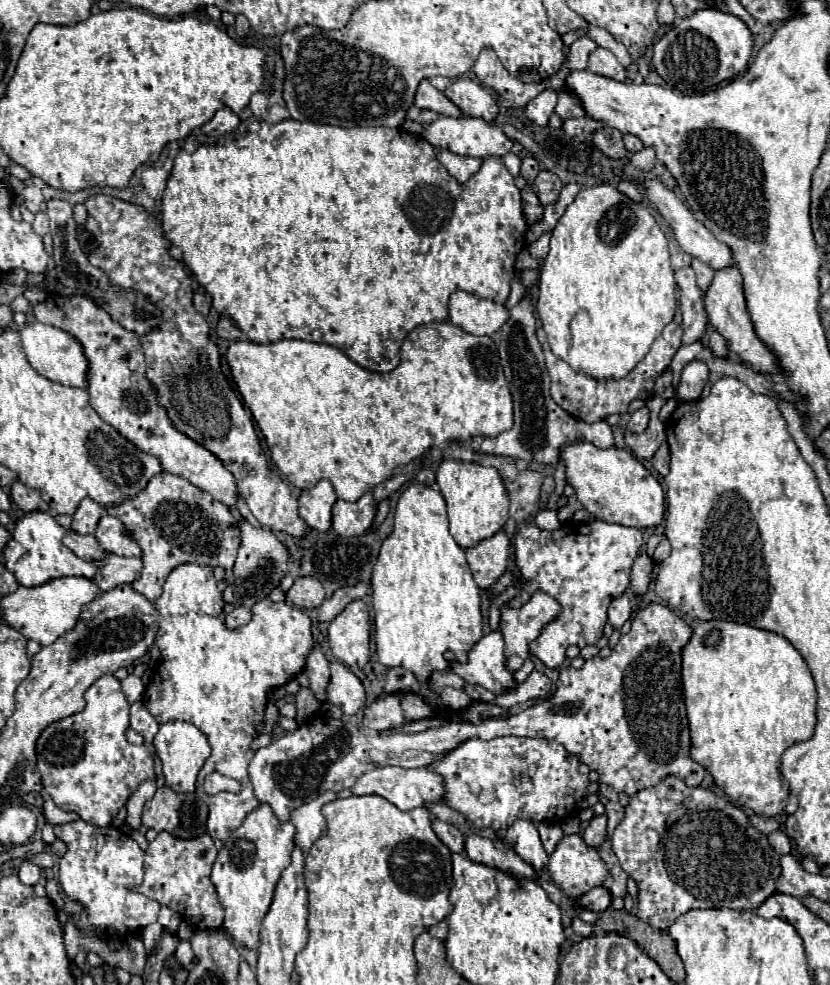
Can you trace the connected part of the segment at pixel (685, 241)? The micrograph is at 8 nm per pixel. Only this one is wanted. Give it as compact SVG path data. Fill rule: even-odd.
M648 179L648 181L644 181L644 187L646 187L646 197L656 205L656 209L660 211L660 215L670 223L670 227L674 229L676 241L680 243L680 247L682 247L686 253L690 253L692 257L696 257L696 259L700 259L702 263L710 265L714 271L724 269L724 267L734 267L734 265L736 265L736 263L734 263L734 257L732 257L732 249L730 249L728 245L720 243L664 183L660 183L660 181L656 181L656 179Z

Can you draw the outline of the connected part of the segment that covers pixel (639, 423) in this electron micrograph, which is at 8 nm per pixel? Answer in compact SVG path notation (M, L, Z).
M648 407L638 409L636 413L632 413L632 417L630 417L630 421L628 421L628 429L630 429L632 433L642 433L642 431L646 431L648 421L650 421L650 411L648 411Z

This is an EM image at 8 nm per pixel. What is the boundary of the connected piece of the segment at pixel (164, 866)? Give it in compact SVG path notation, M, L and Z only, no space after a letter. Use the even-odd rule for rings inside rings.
M162 831L146 849L146 873L144 883L138 887L138 891L176 911L182 919L190 921L194 929L220 929L224 921L224 909L210 881L210 871L216 855L218 849L208 833L194 839L174 839L174 835Z

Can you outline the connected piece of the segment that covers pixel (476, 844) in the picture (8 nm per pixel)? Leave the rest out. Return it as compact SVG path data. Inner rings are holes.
M468 835L464 841L464 851L466 851L468 859L472 859L472 861L508 871L520 879L534 879L536 877L536 871L528 863L524 863L512 851L512 847L508 847L508 843L504 843L500 839L492 841L492 839L486 839L480 835Z

